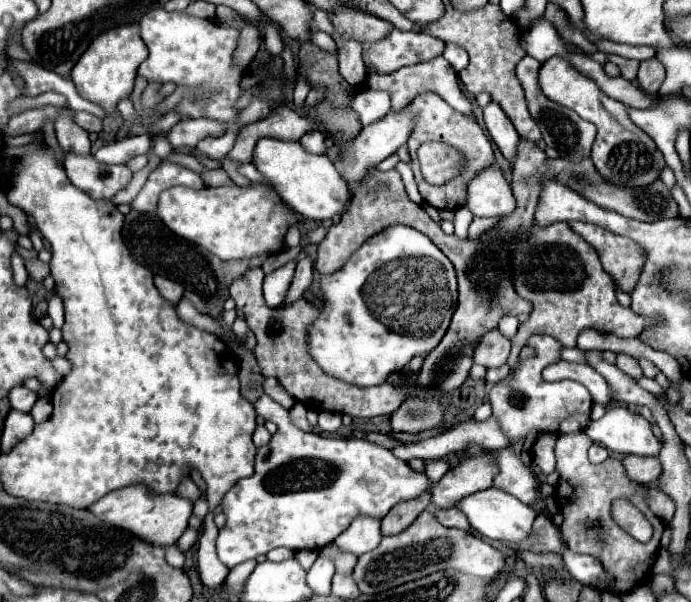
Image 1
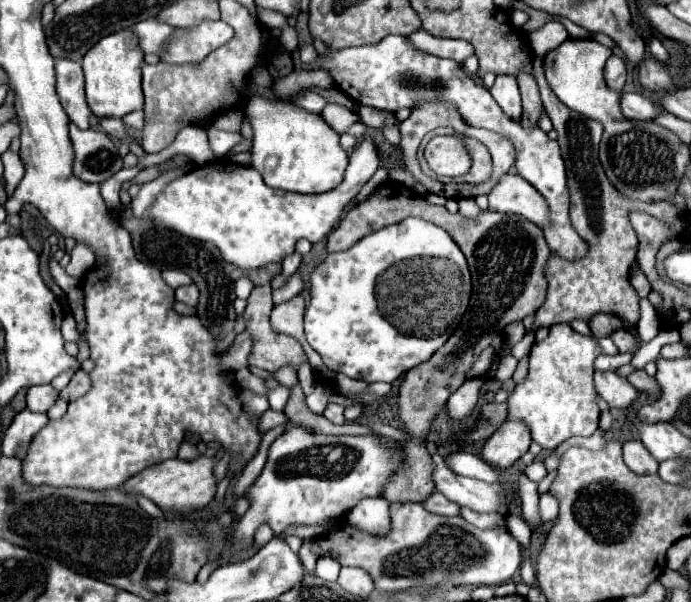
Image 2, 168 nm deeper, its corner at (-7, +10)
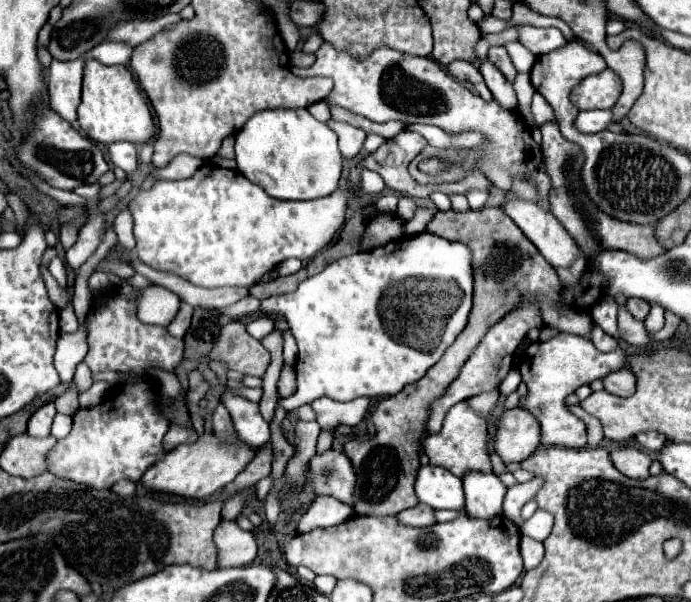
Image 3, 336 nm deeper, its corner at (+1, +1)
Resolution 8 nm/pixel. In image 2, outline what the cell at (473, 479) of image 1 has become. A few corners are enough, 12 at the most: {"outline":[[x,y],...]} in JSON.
{"outline":[[504,421],[484,443],[480,459],[508,469],[530,447],[528,429]]}

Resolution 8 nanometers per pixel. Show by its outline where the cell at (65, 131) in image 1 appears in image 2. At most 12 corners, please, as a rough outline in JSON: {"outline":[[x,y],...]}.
{"outline":[[56,61],[56,91],[68,119],[88,129],[84,75],[78,61]]}

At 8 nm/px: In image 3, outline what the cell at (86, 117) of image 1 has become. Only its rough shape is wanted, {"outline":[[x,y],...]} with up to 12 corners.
{"outline":[[128,142],[110,146],[114,166],[132,174],[138,170],[138,148]]}

